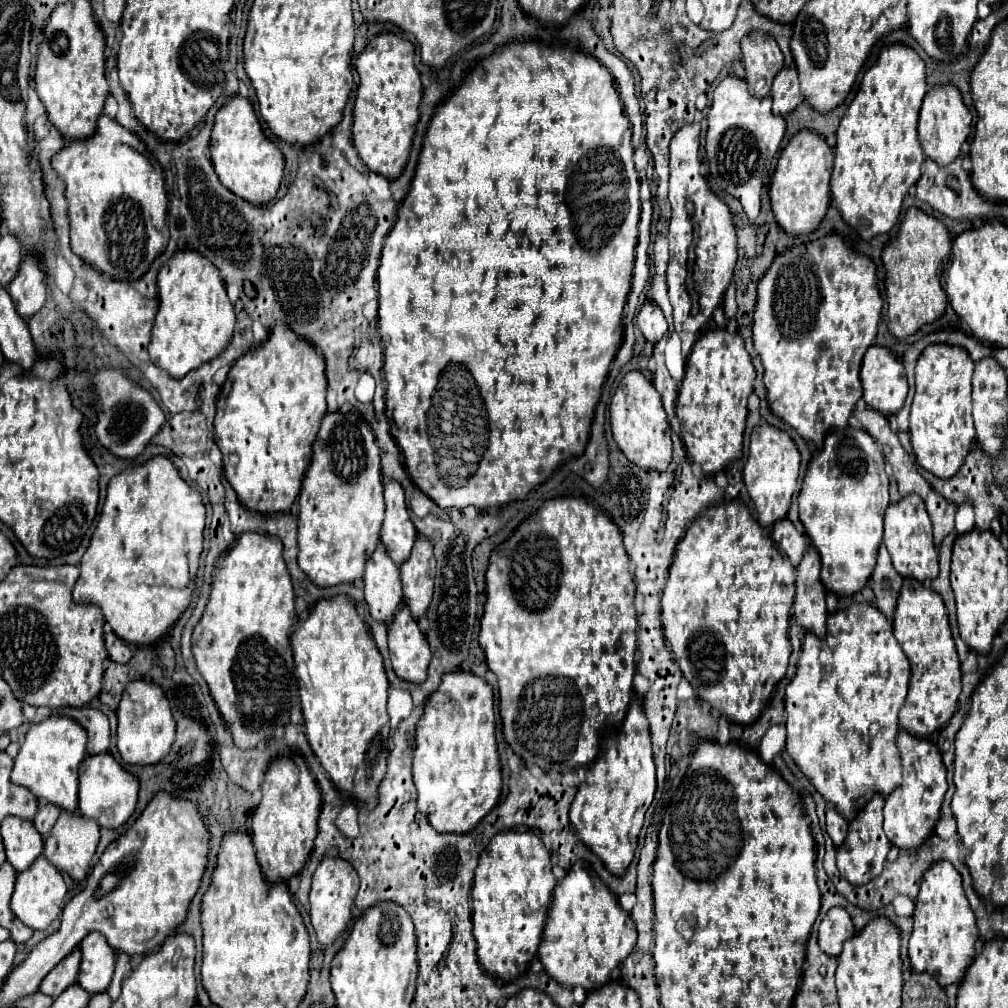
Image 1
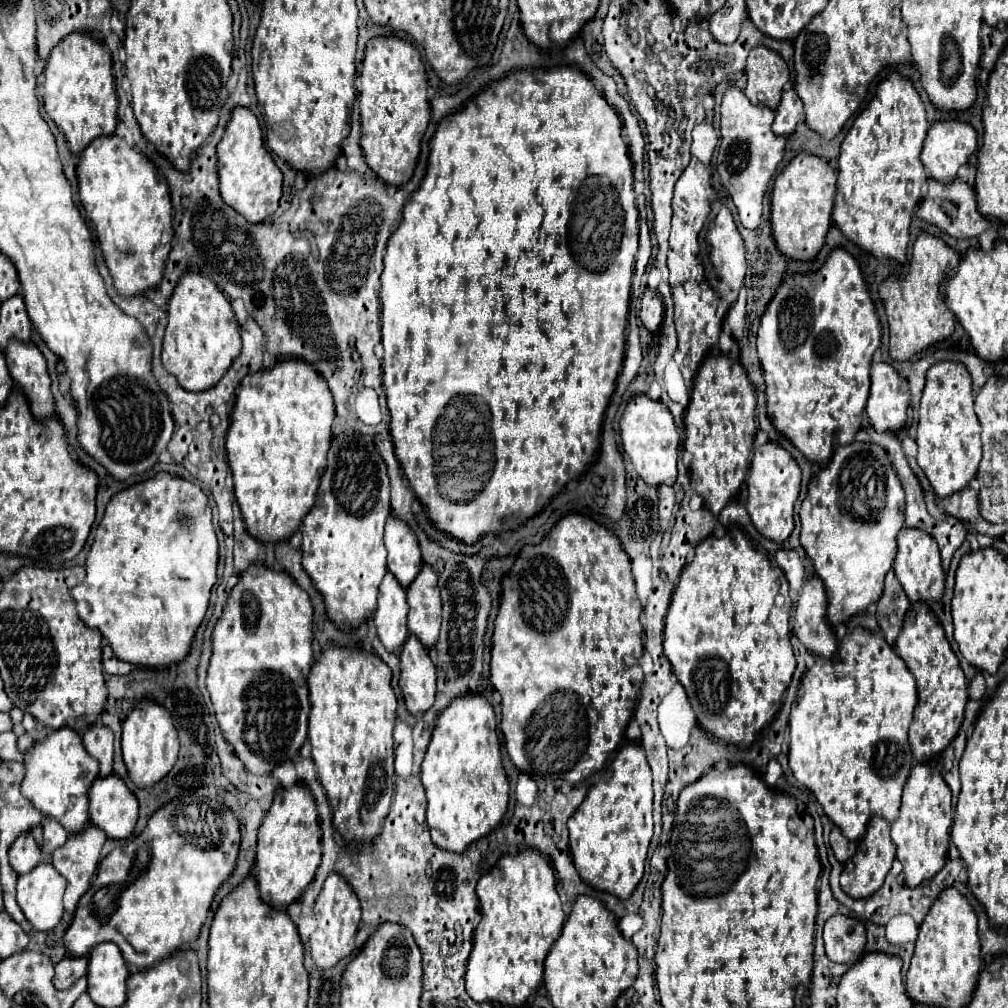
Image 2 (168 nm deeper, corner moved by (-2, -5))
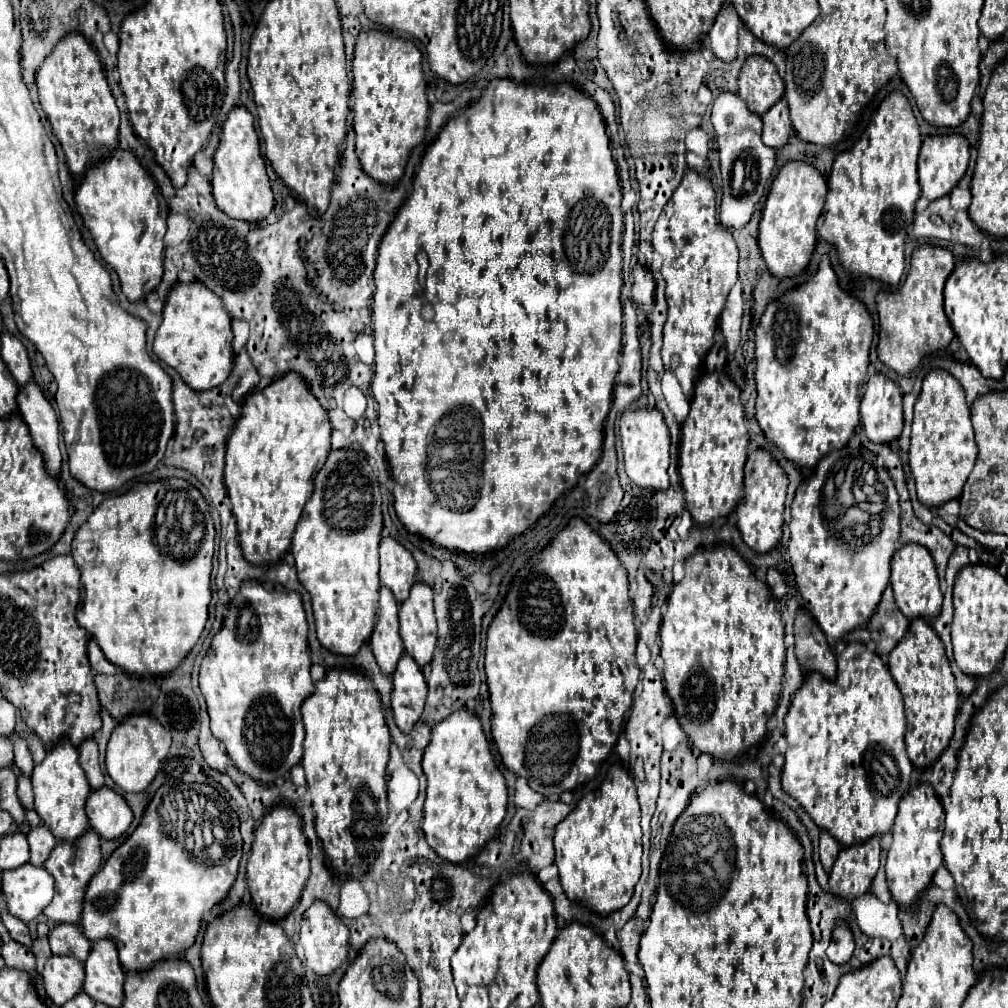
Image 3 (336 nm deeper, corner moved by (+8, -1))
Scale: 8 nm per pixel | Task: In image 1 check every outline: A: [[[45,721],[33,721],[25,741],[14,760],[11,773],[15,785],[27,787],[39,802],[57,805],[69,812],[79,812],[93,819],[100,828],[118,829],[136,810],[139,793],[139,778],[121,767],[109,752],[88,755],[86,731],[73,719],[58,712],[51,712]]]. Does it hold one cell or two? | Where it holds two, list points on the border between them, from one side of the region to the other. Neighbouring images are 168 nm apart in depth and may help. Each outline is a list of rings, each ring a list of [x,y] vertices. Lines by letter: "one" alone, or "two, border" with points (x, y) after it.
A: two, border (88, 755), (79, 764), (77, 810)

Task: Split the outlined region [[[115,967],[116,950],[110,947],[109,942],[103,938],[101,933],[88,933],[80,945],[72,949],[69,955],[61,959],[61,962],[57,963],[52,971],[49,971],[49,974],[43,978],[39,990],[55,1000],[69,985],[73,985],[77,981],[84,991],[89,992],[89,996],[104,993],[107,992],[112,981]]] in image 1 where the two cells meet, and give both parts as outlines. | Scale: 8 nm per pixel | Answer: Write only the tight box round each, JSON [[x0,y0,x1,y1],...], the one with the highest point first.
[[78,932,116,996],[39,946,81,1000]]

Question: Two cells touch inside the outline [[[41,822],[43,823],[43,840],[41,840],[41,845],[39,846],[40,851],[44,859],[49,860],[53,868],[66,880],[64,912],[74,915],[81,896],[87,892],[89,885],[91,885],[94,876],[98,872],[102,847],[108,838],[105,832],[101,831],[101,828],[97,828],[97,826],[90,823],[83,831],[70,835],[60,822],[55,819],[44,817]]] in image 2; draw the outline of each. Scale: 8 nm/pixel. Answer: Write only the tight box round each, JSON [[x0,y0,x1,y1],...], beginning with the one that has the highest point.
[[39,817,70,860],[50,823,107,915]]

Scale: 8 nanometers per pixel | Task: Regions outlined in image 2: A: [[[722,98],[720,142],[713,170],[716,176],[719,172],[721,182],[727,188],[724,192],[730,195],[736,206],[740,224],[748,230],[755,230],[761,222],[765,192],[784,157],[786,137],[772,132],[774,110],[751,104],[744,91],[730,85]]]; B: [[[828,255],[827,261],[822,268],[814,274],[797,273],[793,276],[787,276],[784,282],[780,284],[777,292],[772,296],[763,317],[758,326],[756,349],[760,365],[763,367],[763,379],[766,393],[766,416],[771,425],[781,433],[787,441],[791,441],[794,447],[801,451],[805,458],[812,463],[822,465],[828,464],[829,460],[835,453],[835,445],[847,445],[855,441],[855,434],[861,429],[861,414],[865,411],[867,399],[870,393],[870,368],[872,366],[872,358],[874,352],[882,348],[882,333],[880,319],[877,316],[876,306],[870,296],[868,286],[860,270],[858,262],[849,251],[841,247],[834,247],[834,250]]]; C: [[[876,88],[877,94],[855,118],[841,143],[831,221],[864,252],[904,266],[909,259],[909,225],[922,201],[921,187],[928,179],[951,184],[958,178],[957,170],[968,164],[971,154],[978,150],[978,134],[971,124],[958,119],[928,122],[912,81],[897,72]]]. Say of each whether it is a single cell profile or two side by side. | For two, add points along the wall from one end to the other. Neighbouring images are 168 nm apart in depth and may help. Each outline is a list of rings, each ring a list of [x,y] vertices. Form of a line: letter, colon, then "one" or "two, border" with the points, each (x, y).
A: one
B: one
C: two, border (930, 123), (920, 154), (920, 160), (928, 178)

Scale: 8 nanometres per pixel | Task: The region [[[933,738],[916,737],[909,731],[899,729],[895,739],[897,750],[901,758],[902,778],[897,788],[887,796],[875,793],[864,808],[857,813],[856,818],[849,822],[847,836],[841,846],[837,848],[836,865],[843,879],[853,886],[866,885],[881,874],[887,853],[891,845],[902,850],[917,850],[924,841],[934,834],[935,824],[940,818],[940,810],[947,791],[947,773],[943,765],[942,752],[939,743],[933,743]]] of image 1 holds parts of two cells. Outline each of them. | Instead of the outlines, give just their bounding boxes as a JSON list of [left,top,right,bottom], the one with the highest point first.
[[884,729,947,850],[836,793,891,886]]

